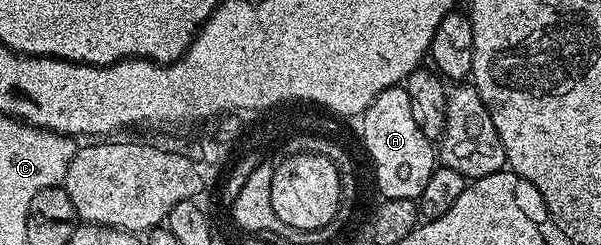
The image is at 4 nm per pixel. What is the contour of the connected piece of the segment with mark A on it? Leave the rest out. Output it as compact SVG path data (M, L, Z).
M393 85L388 91L380 91L366 112L361 114L361 121L362 145L374 164L372 175L380 180L386 193L416 199L436 168L436 149L412 116L412 102L408 100L406 88Z

